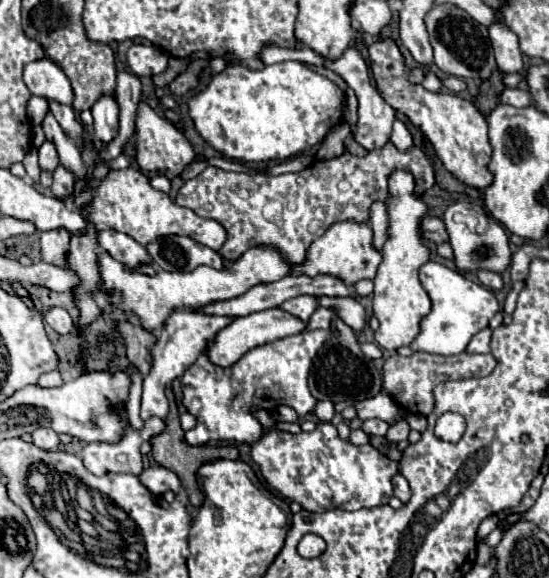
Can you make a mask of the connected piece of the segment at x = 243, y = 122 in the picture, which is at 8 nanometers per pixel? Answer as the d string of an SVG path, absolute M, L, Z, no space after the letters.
M281 62L265 66L263 70L249 70L241 64L229 64L223 72L209 80L203 92L187 100L187 108L201 138L227 158L245 164L283 162L319 144L331 128L343 122L343 90L339 90L329 78L309 70L303 62Z

